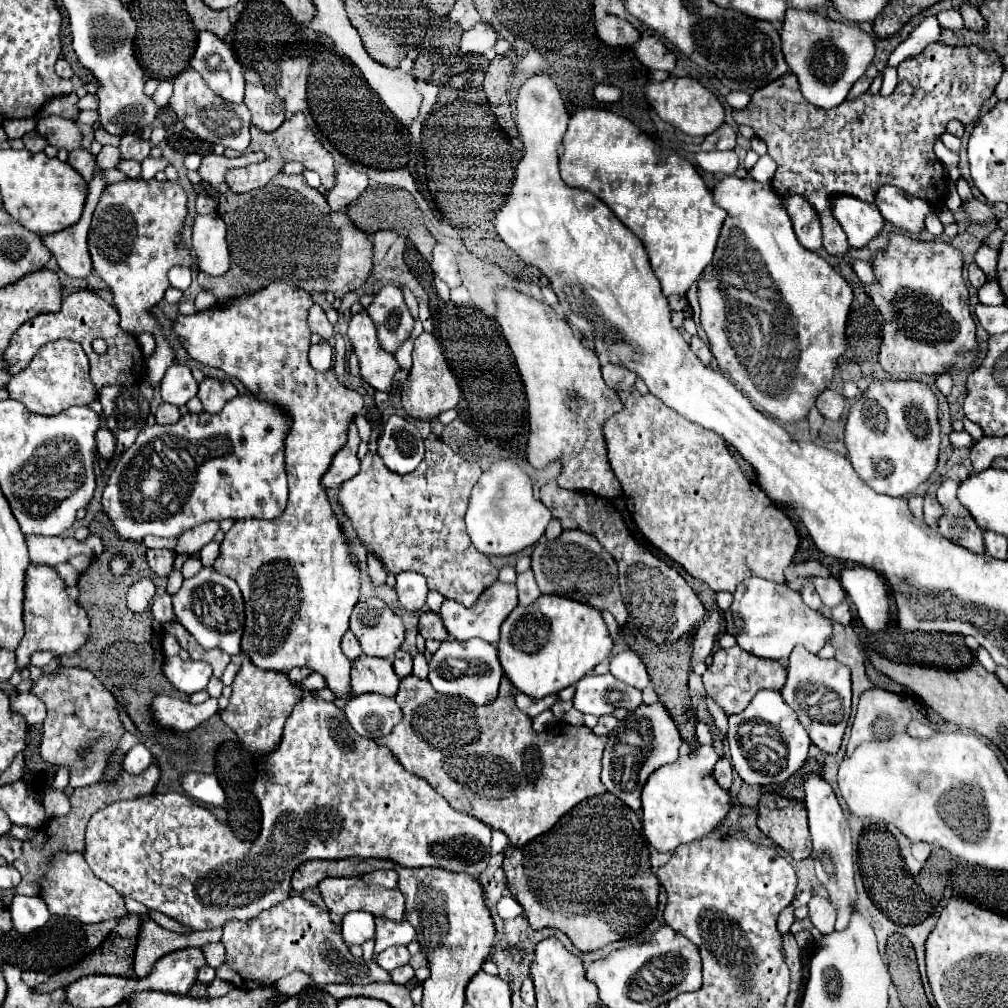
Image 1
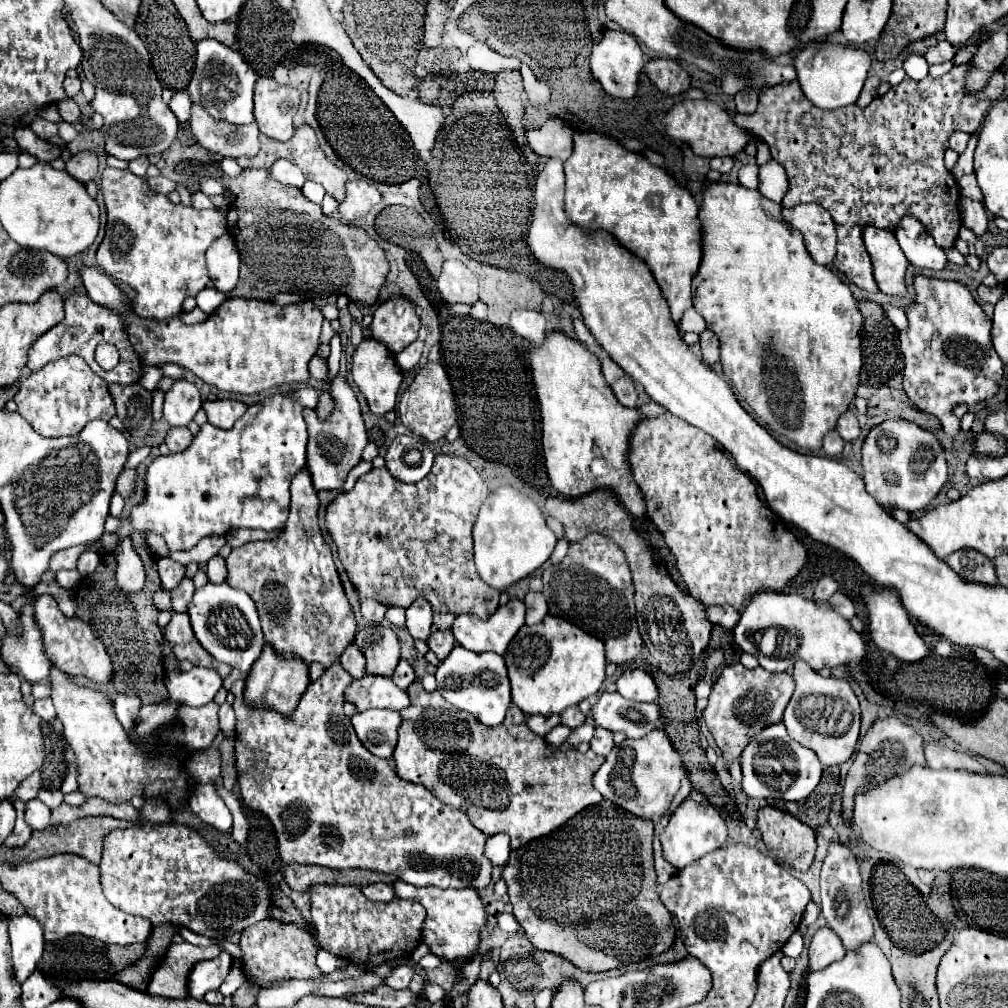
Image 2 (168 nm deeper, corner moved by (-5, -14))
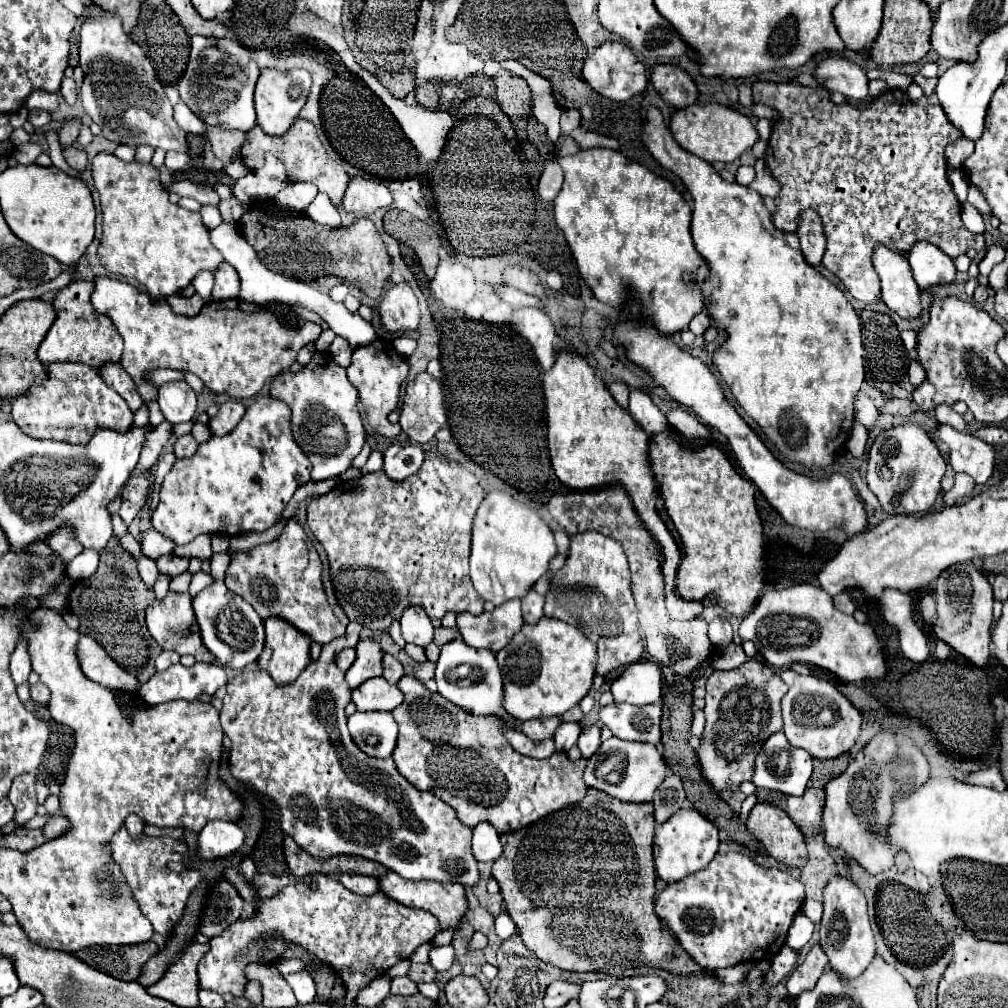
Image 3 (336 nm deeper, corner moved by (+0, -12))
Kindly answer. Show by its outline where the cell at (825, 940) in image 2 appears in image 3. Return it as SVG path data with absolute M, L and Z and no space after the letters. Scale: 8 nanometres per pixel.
M814 946L806 960L796 968L796 972L790 974L788 982L786 982L786 988L788 988L788 994L792 998L796 998L800 992L804 990L812 990L818 982L818 978L824 974L828 962L828 958L824 958L824 952L820 950L820 946Z

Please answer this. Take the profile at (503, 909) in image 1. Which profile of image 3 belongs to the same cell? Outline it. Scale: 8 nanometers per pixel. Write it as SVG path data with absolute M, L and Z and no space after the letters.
M498 914L496 916L496 934L506 940L510 938L512 934L516 934L516 924L512 922L512 918L508 914Z

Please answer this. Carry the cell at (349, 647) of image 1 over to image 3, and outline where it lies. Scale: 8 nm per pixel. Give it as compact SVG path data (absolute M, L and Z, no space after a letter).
M344 648L344 650L340 650L338 654L336 654L336 666L344 672L344 670L348 670L348 666L352 666L352 662L354 662L354 648Z

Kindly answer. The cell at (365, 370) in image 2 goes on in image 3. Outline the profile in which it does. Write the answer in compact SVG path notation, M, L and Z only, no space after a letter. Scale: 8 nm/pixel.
M376 338L374 342L370 342L368 346L362 346L362 348L356 348L354 354L352 354L352 364L348 366L348 380L358 388L360 392L360 402L364 406L364 412L366 412L366 418L370 422L370 426L386 436L386 438L396 438L400 434L400 426L398 424L392 424L388 420L388 414L392 410L396 410L398 406L398 398L400 398L400 386L402 382L406 380L410 372L410 364L408 364L408 358L400 356L392 342L390 340L382 340L382 338Z

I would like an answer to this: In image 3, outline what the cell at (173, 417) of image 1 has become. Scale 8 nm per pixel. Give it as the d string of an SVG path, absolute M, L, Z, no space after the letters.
M188 434L188 436L182 436L182 438L176 440L174 454L176 454L178 458L190 458L190 456L196 454L196 448L198 448L198 442L194 440L192 434Z

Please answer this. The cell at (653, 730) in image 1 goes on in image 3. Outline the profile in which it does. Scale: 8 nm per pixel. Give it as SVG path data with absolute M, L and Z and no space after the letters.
M614 736L600 744L596 754L588 758L584 770L586 786L604 790L606 794L612 794L614 798L620 798L624 802L652 802L652 794L664 780L664 776L666 762L656 746L648 746L644 742L626 742Z

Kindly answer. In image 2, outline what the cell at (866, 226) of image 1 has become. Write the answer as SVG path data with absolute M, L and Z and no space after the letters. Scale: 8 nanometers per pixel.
M869 224L863 228L863 244L871 256L873 276L879 290L889 296L903 296L905 294L903 278L909 262L901 252L893 232Z

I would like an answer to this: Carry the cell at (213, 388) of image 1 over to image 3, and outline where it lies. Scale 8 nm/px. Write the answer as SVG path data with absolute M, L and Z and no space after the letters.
M228 400L228 402L224 402L222 406L220 406L220 410L218 410L218 414L210 420L210 430L212 430L212 434L216 434L216 436L226 436L226 434L230 434L234 428L236 428L236 424L242 420L242 416L244 416L244 412L246 412L246 408L244 408L244 404L242 402L238 402L238 400Z

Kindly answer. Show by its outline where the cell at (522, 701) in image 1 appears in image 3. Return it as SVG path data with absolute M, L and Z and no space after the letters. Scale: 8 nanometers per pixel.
M540 718L540 720L528 720L522 722L520 730L534 742L542 742L542 740L550 740L554 738L554 732L558 728L562 720L560 718Z

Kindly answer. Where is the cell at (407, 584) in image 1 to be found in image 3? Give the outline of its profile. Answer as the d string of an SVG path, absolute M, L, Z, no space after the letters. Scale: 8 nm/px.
M410 606L408 610L404 610L404 614L400 618L400 626L402 626L402 638L406 642L422 646L422 648L426 648L432 642L434 626L432 626L428 614L424 612L424 608Z

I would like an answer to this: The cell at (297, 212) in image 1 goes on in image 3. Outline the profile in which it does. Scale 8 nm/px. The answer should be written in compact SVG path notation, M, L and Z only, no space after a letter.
M254 206L240 218L244 238L256 248L258 258L272 272L294 280L318 280L326 274L340 276L342 280L354 284L370 298L380 298L384 284L392 272L390 256L378 234L376 226L368 218L360 218L350 226L332 230L312 222L308 216L290 214L290 216L270 216L260 206Z

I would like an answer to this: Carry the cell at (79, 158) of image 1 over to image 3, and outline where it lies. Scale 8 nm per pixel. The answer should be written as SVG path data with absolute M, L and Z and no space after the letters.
M74 146L64 148L62 154L64 154L64 160L68 162L68 166L74 168L74 170L78 170L78 172L82 172L82 170L86 168L86 164L88 164L88 156L86 156L86 152L82 152L82 150L74 148Z

